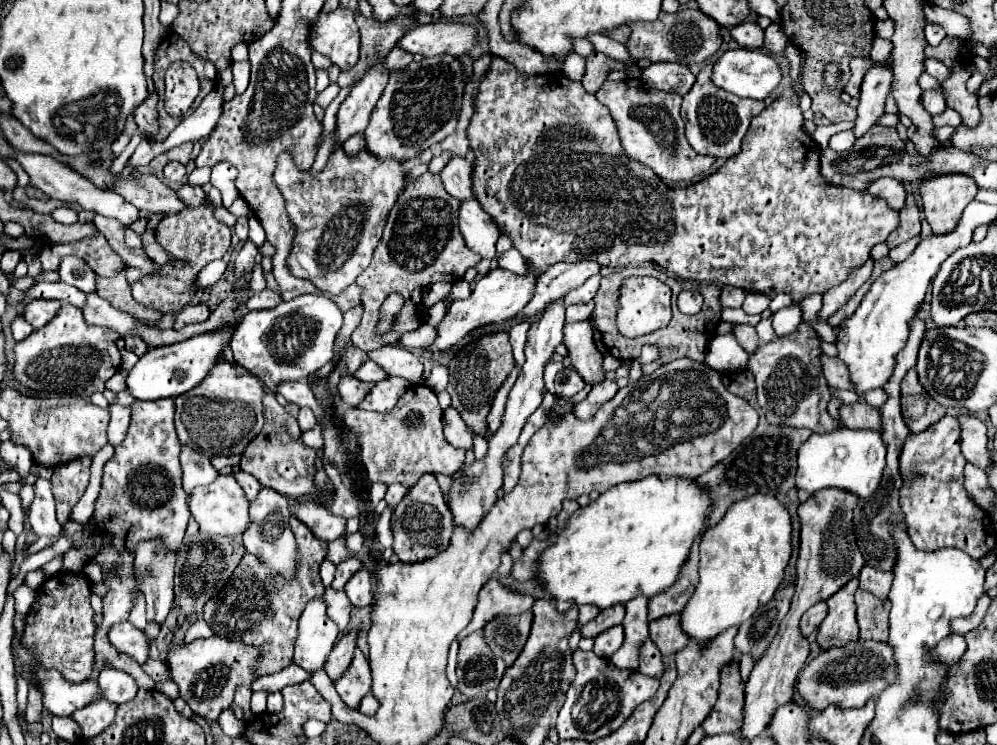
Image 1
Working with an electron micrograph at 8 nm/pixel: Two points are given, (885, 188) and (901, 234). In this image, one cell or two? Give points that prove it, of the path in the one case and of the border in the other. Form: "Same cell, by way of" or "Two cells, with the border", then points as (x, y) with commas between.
Two cells, with the border (899, 213), (903, 211), (904, 207), (906, 207), (906, 203), (908, 200), (908, 192), (905, 188), (904, 183)

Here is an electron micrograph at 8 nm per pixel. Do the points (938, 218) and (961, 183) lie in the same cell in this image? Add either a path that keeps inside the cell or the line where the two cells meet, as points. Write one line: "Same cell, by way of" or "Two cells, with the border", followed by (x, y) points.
Same cell, by way of (946, 198)

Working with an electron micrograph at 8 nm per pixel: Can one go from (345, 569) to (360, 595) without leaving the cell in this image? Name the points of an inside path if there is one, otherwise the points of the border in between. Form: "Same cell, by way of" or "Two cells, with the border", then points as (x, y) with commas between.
Two cells, with the border (344, 590), (345, 584), (347, 584), (347, 582), (351, 579), (351, 576), (353, 576), (353, 574), (356, 574), (362, 567), (366, 565)

